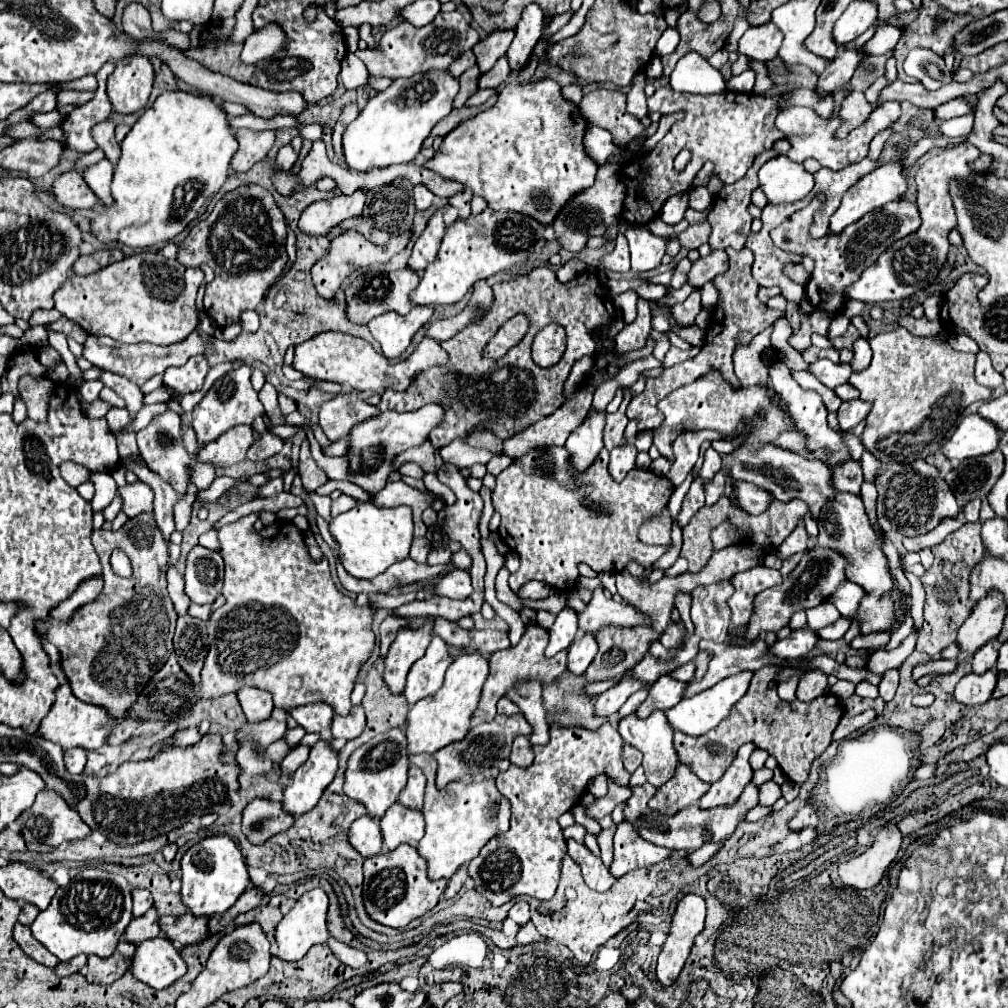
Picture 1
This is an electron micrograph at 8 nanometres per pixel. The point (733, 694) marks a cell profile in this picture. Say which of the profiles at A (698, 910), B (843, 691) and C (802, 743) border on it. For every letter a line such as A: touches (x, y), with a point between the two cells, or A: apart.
A: apart
B: apart
C: touches (722, 719)

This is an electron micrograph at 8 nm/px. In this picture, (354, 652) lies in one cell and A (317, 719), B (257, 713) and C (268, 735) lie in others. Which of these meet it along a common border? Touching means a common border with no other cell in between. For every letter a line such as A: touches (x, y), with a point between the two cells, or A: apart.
A: touches (313, 702)
B: touches (260, 688)
C: touches (282, 707)

